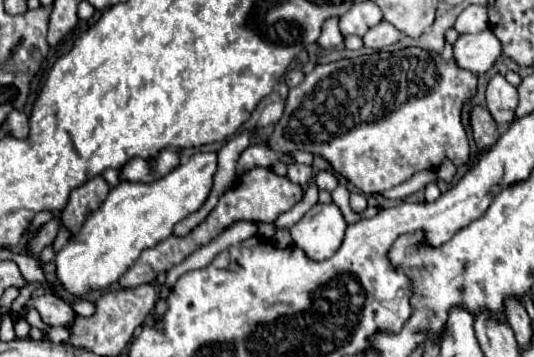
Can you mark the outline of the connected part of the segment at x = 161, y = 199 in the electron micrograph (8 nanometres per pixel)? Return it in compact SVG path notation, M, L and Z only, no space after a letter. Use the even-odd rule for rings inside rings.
M195 153L187 163L181 163L155 183L123 181L119 187L111 189L105 203L85 219L79 233L57 251L55 275L59 287L75 297L85 297L91 291L103 291L113 285L135 263L143 249L165 241L181 219L205 203L215 171L217 153Z

